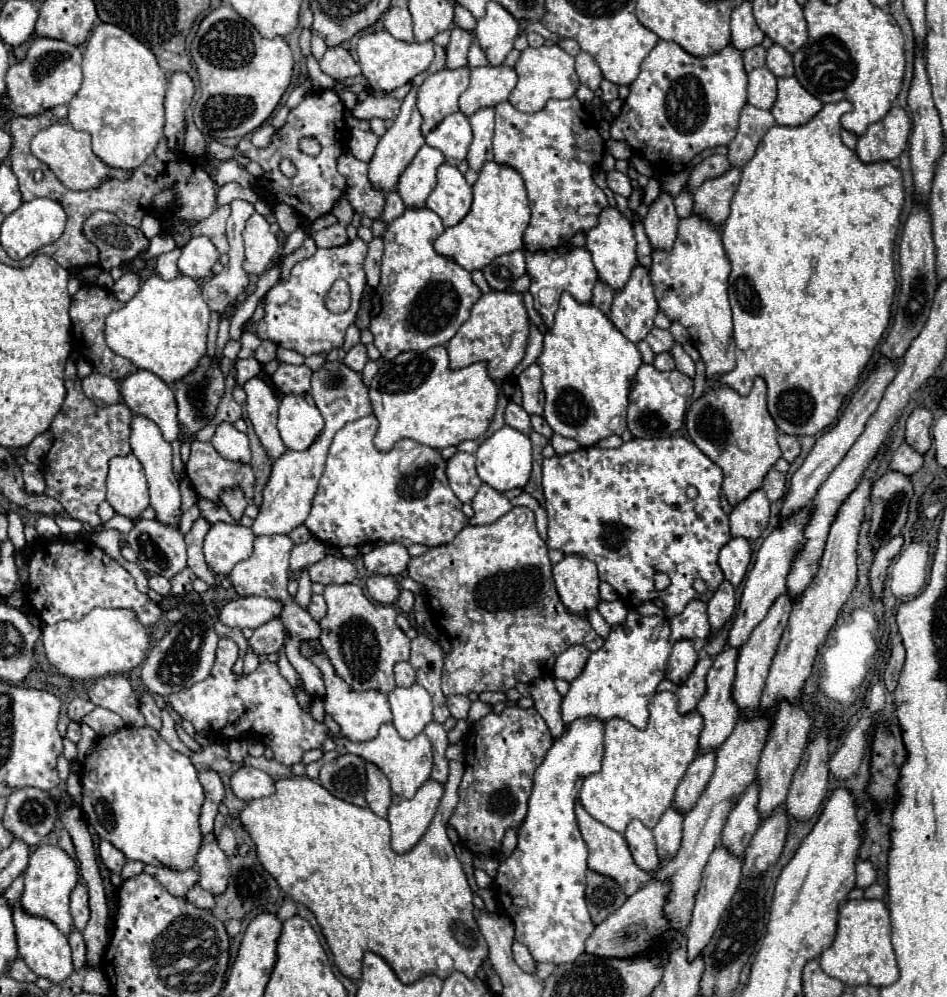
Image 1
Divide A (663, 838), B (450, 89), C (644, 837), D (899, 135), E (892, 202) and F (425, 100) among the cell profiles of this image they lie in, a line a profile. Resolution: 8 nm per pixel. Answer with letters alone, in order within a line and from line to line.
A
B F
C
D
E

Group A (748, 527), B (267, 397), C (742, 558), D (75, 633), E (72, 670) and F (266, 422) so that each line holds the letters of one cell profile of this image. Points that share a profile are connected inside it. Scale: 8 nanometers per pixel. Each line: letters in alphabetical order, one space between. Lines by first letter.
A
B F
C
D E

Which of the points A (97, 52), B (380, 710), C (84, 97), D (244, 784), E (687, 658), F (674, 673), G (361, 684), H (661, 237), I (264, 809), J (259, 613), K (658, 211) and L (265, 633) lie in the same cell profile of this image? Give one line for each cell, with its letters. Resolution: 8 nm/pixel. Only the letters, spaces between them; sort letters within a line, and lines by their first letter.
A C
B
D
E F
G
H K
I
J
L

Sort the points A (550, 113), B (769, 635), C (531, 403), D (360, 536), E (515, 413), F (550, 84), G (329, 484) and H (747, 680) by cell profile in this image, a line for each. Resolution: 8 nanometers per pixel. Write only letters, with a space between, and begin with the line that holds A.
A
B H
C
D G
E
F

